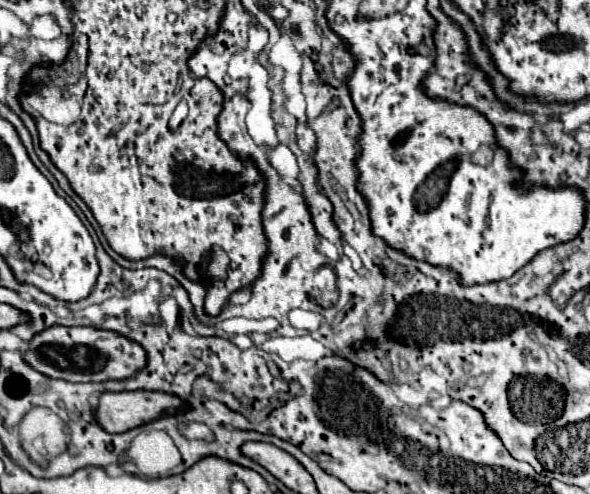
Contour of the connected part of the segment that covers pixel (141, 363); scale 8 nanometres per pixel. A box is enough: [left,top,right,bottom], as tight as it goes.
[23,326,147,382]

